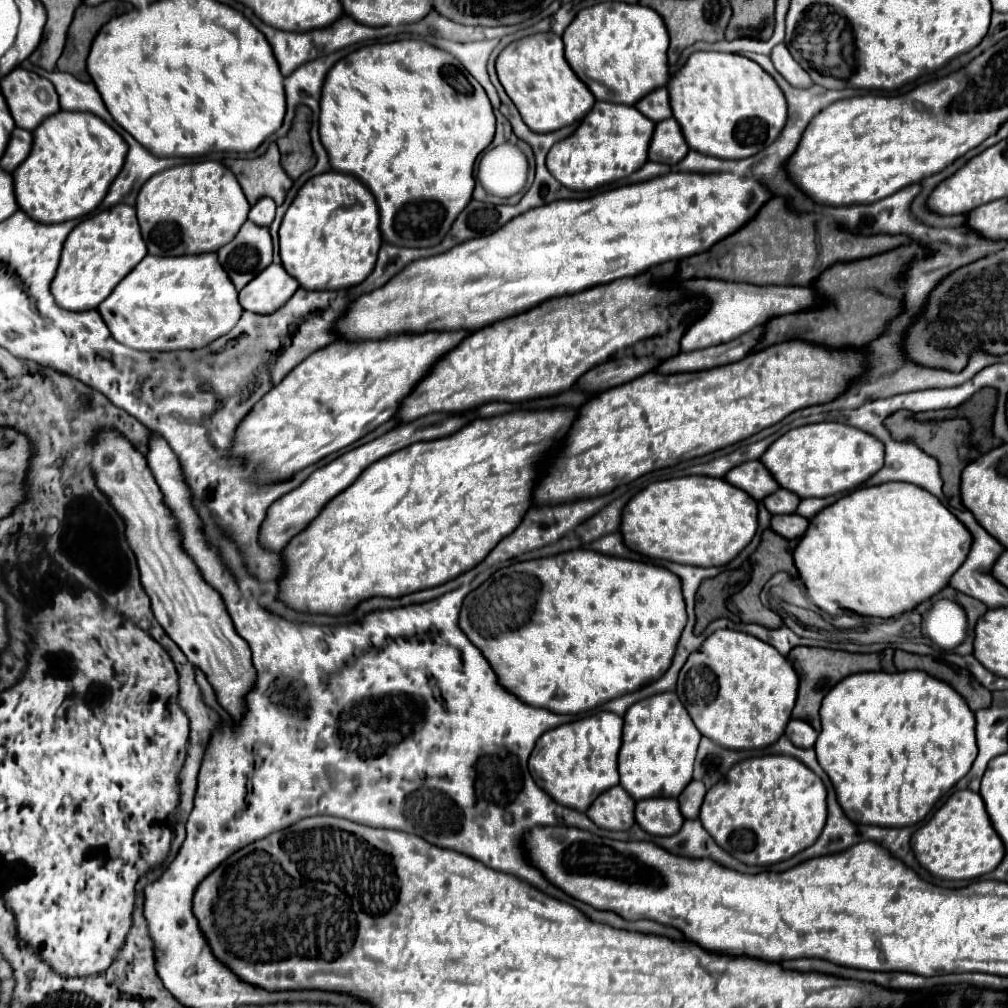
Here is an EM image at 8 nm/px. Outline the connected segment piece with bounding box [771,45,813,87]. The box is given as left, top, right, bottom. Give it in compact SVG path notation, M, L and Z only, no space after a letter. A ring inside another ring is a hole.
M777 45L771 51L771 61L775 63L775 69L793 85L793 87L811 87L813 81L807 75L807 71L803 71L799 67L799 63L789 55L785 45Z

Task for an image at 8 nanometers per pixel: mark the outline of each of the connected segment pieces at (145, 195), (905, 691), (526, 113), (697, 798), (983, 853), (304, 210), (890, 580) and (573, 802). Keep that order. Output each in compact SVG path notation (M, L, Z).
M201 161L153 175L141 187L135 209L149 255L199 255L217 251L237 235L247 221L249 203L235 175L225 165Z
M875 671L875 673L855 673L841 683L837 683L823 699L821 705L821 733L815 743L815 753L819 759L819 765L823 771L829 775L839 805L843 807L843 813L853 821L853 823L867 823L867 825L877 825L877 827L909 827L921 823L927 813L933 809L933 805L959 781L967 775L971 769L975 757L977 757L977 743L975 743L975 717L973 711L967 707L965 699L953 689L947 687L947 683L941 683L939 679L931 679L931 675L923 671L905 671L905 673L885 673L885 671Z
M551 31L513 41L499 53L495 67L505 93L519 109L527 127L535 133L551 133L571 125L573 121L579 121L595 103L591 91L565 61L561 37Z
M691 781L683 789L683 793L679 795L679 805L681 805L681 813L683 813L685 819L697 819L701 803L703 803L703 797L705 797L705 791L707 789L699 781Z
M971 789L955 791L947 803L935 811L935 815L915 831L911 839L915 857L919 863L929 869L935 877L941 879L977 879L985 873L991 873L1005 857L1005 845L985 811L985 803L979 793Z
M337 171L311 177L299 189L279 227L283 267L307 289L341 289L361 283L373 271L379 247L375 197L359 179Z
M883 483L861 487L837 499L809 519L807 531L795 547L793 559L799 581L807 589L807 597L823 611L831 611L831 603L841 609L867 617L895 617L913 609L925 599L947 587L951 575L963 565L971 549L971 533L951 515L937 497L909 483Z
M599 711L549 729L539 737L529 757L529 771L535 783L557 803L577 811L587 811L597 795L619 783L617 753L621 747L621 727L623 719L619 715Z

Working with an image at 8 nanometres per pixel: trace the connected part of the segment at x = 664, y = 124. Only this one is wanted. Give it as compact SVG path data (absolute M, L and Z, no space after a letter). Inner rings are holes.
M663 119L655 123L655 131L651 135L651 147L649 147L649 161L675 165L687 153L689 153L689 145L685 143L675 119Z

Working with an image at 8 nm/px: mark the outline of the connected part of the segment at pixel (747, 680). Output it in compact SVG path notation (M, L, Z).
M719 629L689 655L679 673L677 695L701 735L727 749L763 749L785 733L797 683L795 669L775 647L749 633Z

